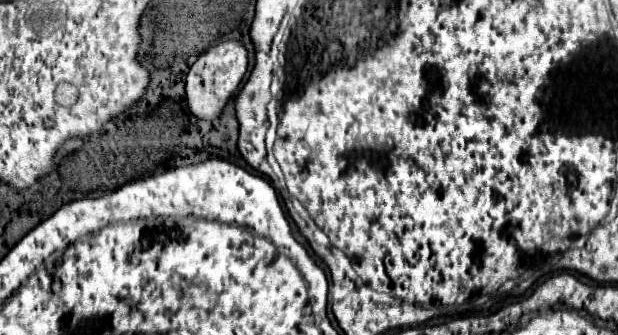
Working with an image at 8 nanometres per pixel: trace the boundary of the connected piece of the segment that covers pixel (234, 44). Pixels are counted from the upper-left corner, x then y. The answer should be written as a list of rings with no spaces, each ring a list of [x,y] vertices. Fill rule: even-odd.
[[[226,41],[202,53],[196,59],[196,63],[190,67],[190,73],[186,79],[186,95],[188,95],[190,111],[200,119],[210,119],[210,121],[220,117],[224,105],[238,89],[246,69],[248,69],[248,53],[244,45],[238,41]]]

